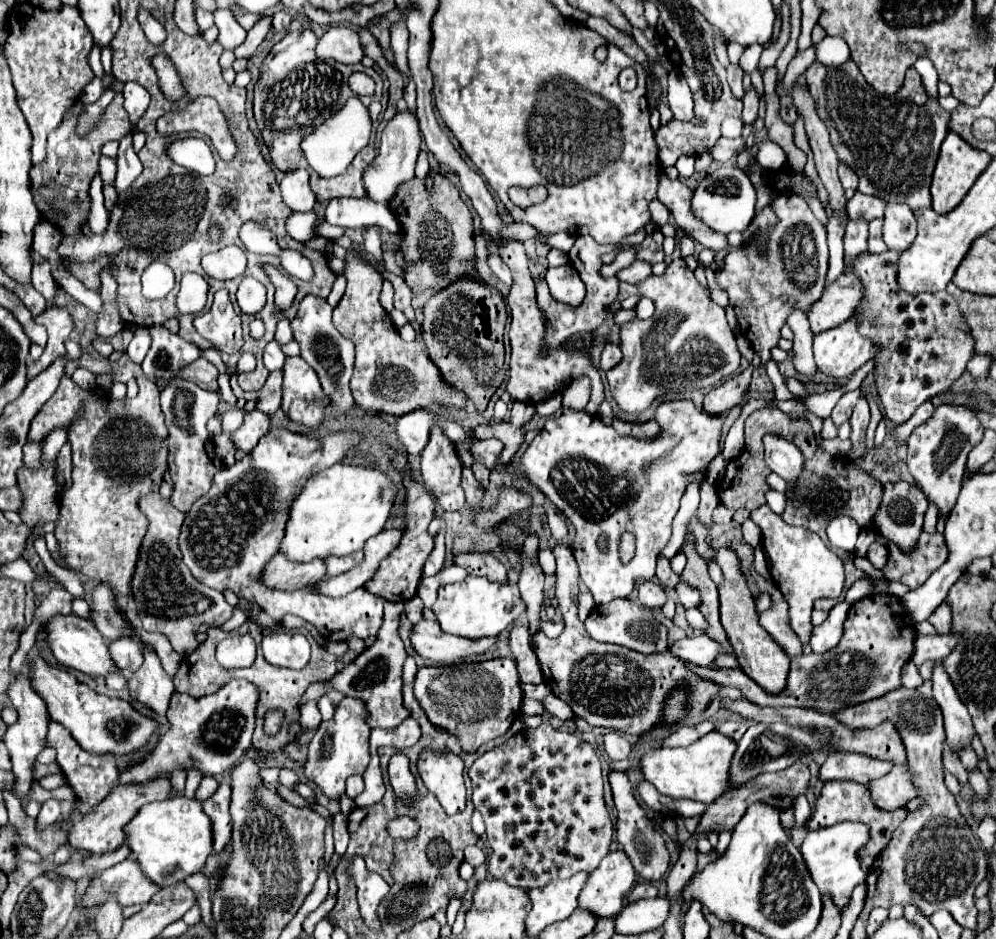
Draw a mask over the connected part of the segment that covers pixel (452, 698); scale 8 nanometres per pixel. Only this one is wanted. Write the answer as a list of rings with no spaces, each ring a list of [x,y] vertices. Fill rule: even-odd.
[[[513,659],[421,667],[415,677],[415,697],[435,727],[453,733],[465,753],[475,753],[487,741],[501,737],[521,713],[521,689]]]

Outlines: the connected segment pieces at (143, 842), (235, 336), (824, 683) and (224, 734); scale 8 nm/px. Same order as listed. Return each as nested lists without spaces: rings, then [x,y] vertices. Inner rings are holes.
[[[187,797],[153,801],[141,807],[125,827],[125,843],[135,855],[143,875],[163,889],[203,869],[213,851],[211,819],[203,813],[201,801],[191,801]]]
[[[225,289],[217,291],[213,305],[195,317],[195,329],[223,353],[237,353],[243,347],[241,319]]]
[[[871,593],[851,605],[845,621],[845,633],[837,649],[825,655],[809,655],[791,659],[787,685],[781,693],[767,693],[741,669],[689,669],[703,679],[715,681],[721,687],[733,685],[743,691],[743,697],[761,707],[809,707],[817,711],[839,711],[863,701],[877,699],[893,689],[901,687],[901,669],[911,659],[915,629],[907,623],[901,601],[887,593]],[[883,627],[883,629],[881,629]],[[875,667],[875,669],[869,669]]]
[[[229,681],[223,689],[201,699],[189,697],[185,693],[174,691],[167,719],[171,723],[169,731],[161,735],[155,749],[137,765],[127,767],[117,785],[125,783],[147,783],[161,775],[171,777],[173,769],[197,769],[203,775],[221,775],[229,773],[251,747],[251,735],[255,729],[255,707],[257,707],[257,687],[249,681]]]

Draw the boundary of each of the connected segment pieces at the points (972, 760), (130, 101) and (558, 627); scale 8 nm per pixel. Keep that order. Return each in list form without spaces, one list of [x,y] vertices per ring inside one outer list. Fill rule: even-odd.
[[[965,745],[965,749],[961,747],[959,751],[961,751],[959,753],[959,759],[961,759],[963,767],[975,767],[977,765],[977,755],[975,755],[975,751],[969,745]]]
[[[129,81],[123,85],[123,97],[125,97],[125,103],[123,103],[125,111],[129,113],[131,121],[137,123],[137,119],[145,113],[147,105],[149,105],[149,93],[139,83]]]
[[[541,619],[541,631],[549,638],[558,637],[564,629],[563,622],[544,621]]]

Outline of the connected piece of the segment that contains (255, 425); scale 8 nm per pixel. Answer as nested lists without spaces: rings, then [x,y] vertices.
[[[255,409],[251,413],[245,413],[241,427],[235,433],[231,433],[231,441],[239,451],[249,453],[253,451],[257,441],[267,433],[267,429],[269,429],[269,417]]]

